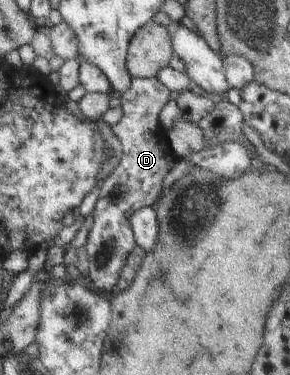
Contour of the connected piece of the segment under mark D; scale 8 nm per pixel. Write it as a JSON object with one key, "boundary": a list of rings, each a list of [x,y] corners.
{"boundary":[[[157,77],[132,78],[129,89],[118,95],[123,116],[116,125],[111,126],[111,130],[121,141],[123,155],[117,168],[101,184],[99,199],[93,209],[93,227],[84,246],[89,259],[87,280],[99,292],[109,294],[117,286],[126,258],[136,247],[130,225],[131,214],[143,207],[151,208],[159,200],[164,189],[165,175],[176,164],[177,157],[169,147],[163,135],[164,129],[158,122],[159,113],[170,102],[169,95],[171,91]]]}

